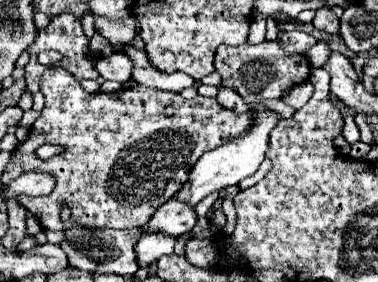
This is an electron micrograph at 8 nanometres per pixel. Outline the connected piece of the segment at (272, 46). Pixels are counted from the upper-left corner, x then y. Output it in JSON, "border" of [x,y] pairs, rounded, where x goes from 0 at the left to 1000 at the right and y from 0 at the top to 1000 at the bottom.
{"border":[[[690,145],[680,160],[643,152],[627,167],[585,160],[569,188],[569,252],[590,273],[590,301],[616,309],[653,372],[690,358],[690,351],[722,351],[743,344],[749,323],[802,294],[823,266],[823,238],[807,195],[775,195],[759,188],[743,160],[743,145]]]}

